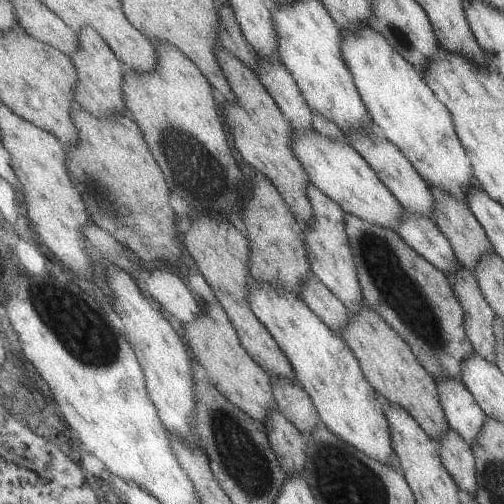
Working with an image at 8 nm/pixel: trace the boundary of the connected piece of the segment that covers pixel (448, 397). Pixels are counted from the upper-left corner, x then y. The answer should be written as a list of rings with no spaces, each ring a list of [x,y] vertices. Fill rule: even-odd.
[[[438,379],[437,391],[448,426],[471,446],[481,431],[485,419],[483,410],[461,380]]]

